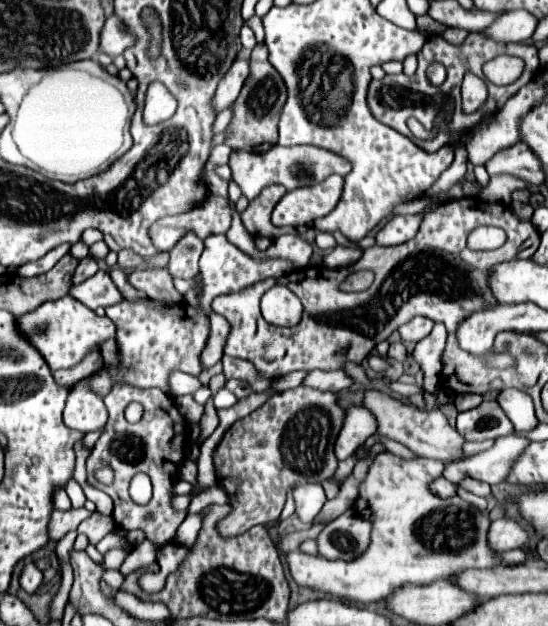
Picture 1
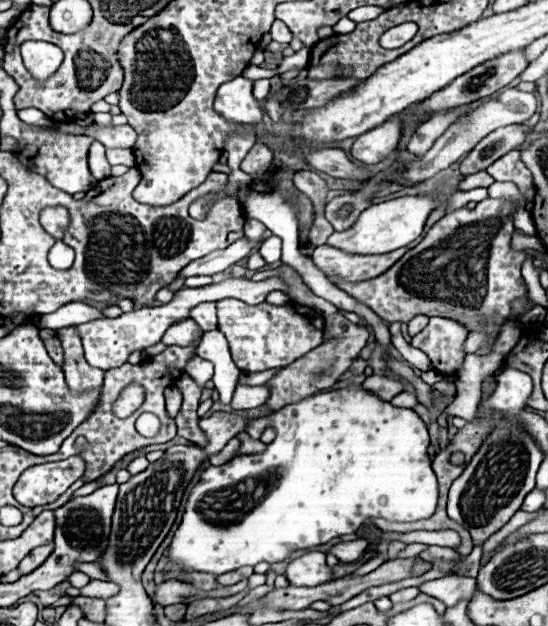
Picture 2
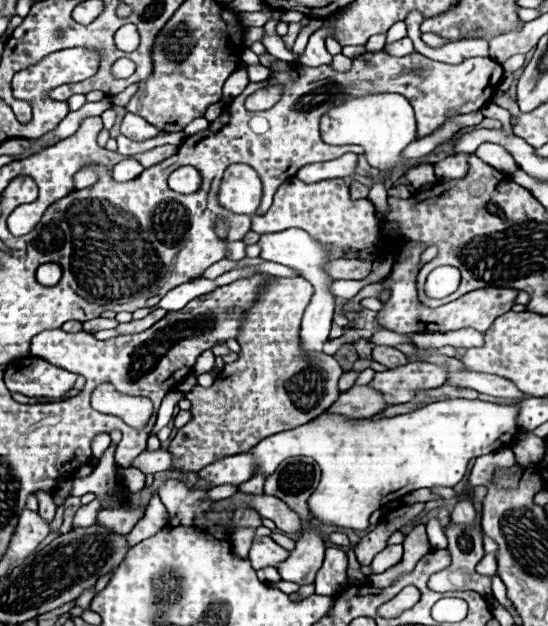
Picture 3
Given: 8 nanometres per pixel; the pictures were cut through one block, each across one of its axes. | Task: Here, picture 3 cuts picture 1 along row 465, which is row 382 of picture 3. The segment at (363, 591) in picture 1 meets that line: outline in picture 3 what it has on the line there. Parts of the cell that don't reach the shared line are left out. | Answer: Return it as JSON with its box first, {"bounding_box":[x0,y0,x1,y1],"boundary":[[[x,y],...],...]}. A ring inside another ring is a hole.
{"bounding_box":[372,362,446,404],"boundary":[[[411,362],[386,372],[376,372],[372,388],[384,394],[388,404],[406,404],[414,398],[416,388],[436,388],[444,384],[446,369],[427,362]]]}

